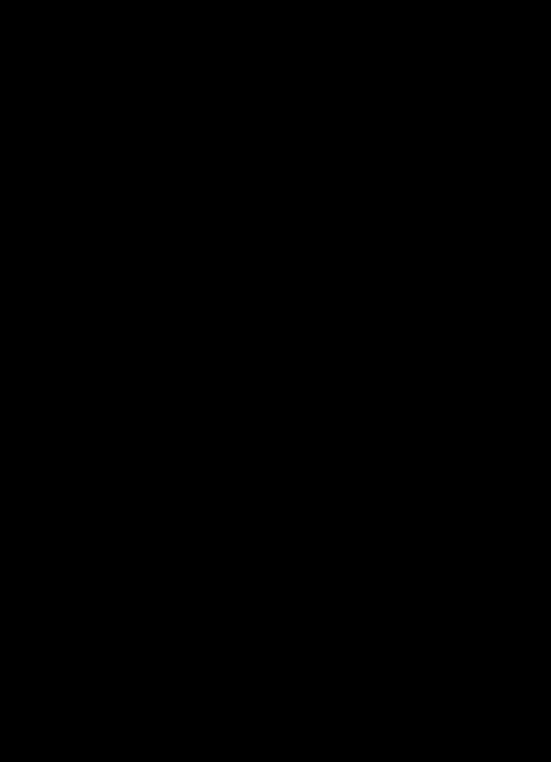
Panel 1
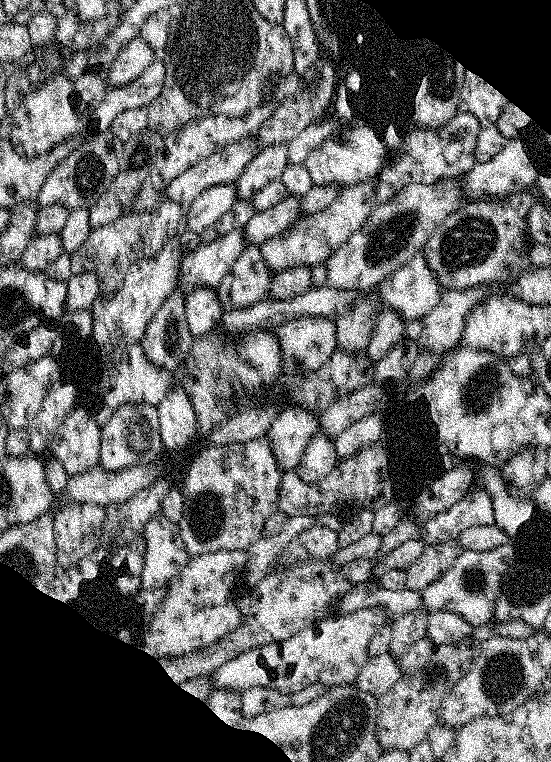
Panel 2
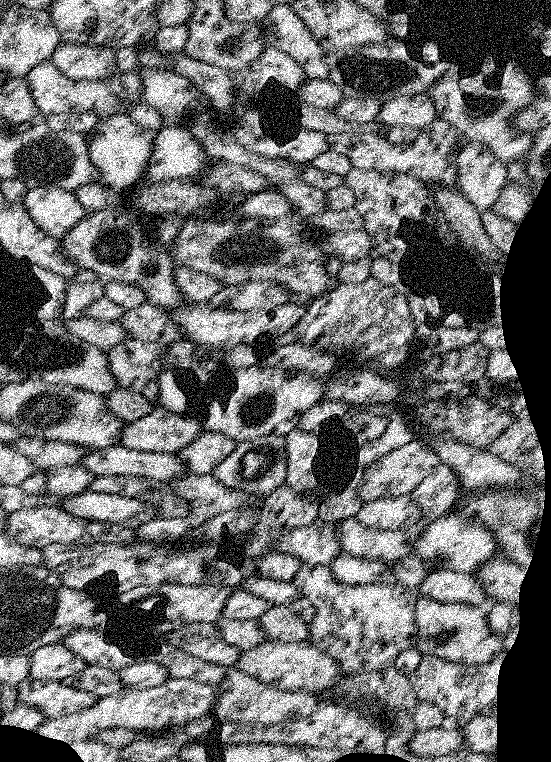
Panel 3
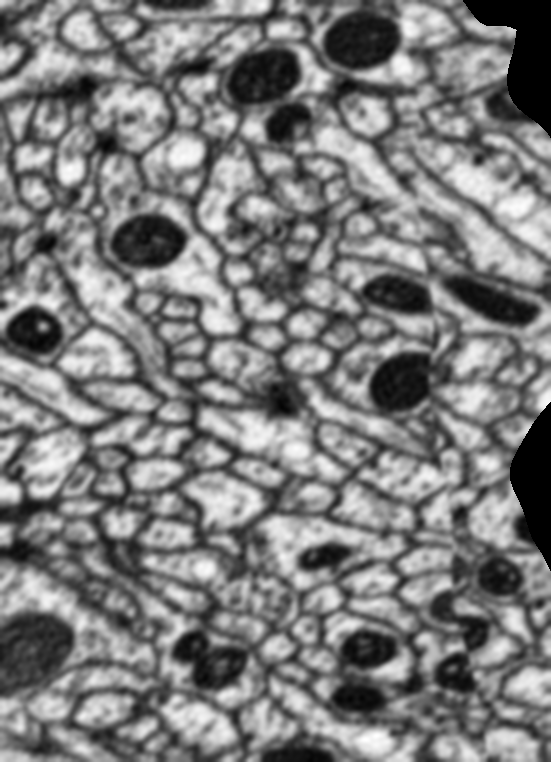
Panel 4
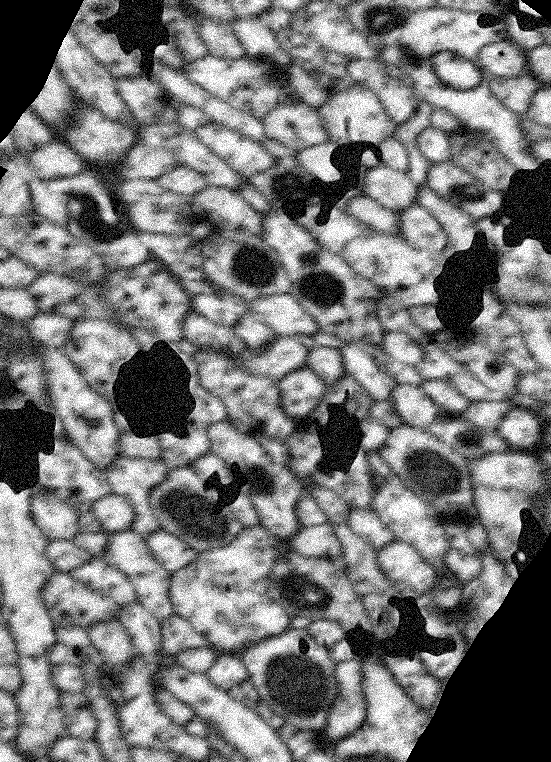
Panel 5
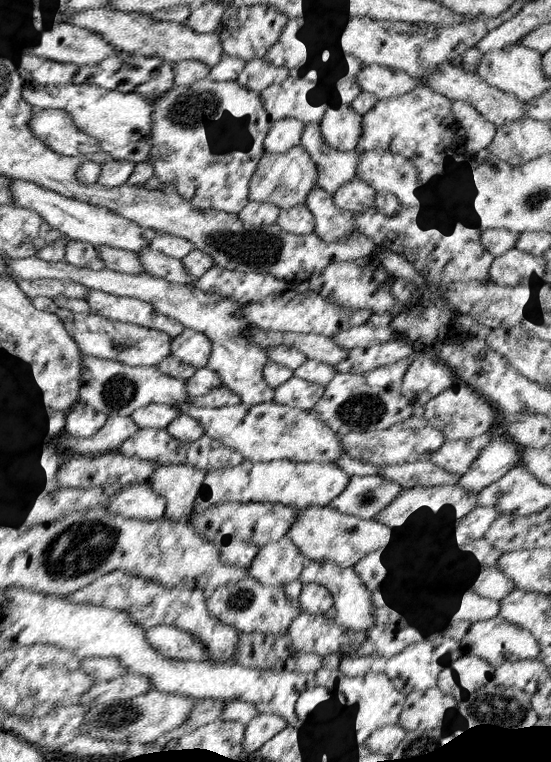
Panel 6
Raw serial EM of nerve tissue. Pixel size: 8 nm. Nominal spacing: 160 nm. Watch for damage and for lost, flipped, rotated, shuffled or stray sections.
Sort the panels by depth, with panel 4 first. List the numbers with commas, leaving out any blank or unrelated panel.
4, 2, 3, 5, 6

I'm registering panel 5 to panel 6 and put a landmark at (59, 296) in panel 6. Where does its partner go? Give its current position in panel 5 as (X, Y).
(457, 545)

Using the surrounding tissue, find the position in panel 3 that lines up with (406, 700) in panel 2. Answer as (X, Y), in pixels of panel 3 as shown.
(427, 78)

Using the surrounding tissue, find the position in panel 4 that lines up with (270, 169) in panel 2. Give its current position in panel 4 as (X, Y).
(85, 519)

